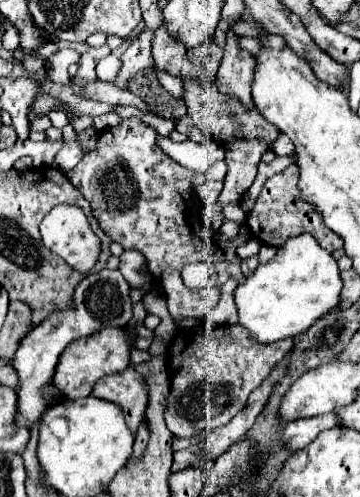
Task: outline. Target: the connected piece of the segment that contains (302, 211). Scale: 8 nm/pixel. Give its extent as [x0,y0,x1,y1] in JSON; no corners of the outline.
[247,164,343,252]

